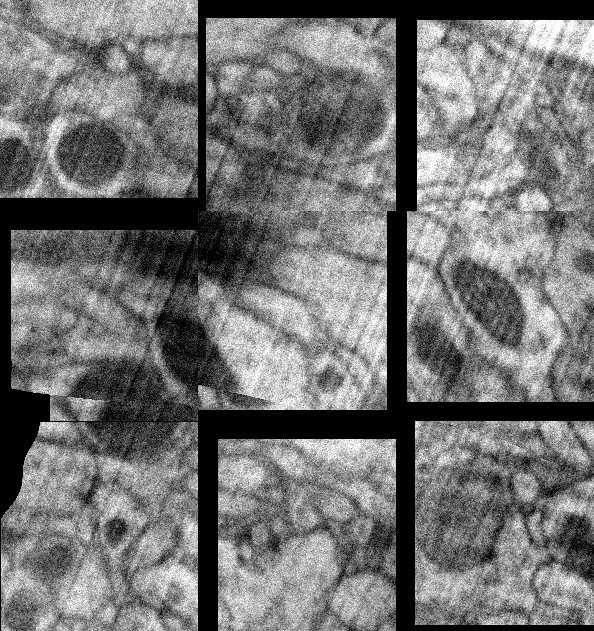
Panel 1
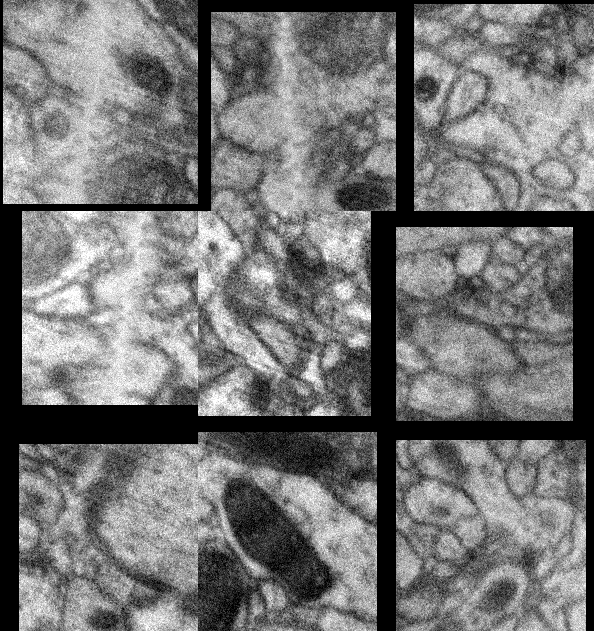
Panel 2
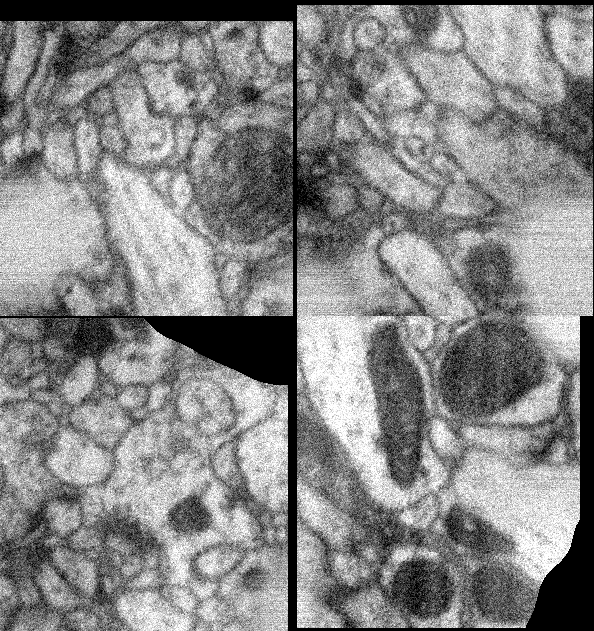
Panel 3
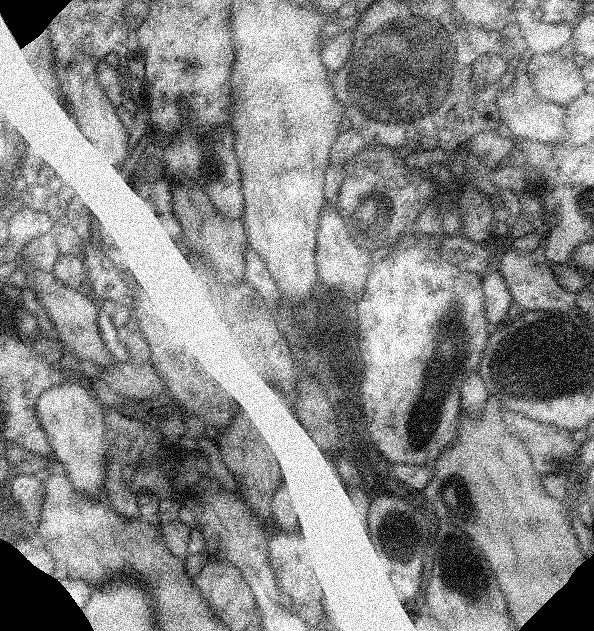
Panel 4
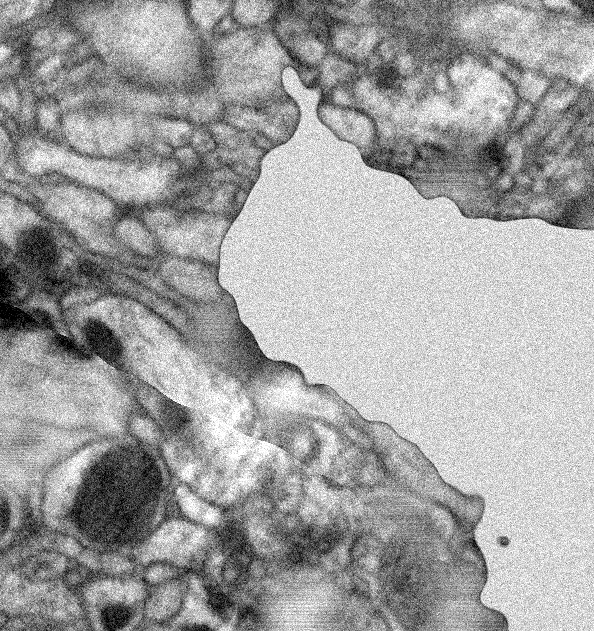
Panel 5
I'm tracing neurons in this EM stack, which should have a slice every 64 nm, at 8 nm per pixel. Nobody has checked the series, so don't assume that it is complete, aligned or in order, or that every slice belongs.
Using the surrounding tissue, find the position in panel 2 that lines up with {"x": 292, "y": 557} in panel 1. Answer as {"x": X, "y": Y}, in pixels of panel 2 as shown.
{"x": 580, "y": 78}

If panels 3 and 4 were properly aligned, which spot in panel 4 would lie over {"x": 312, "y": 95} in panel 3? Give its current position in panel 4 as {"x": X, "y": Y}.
{"x": 47, "y": 225}

